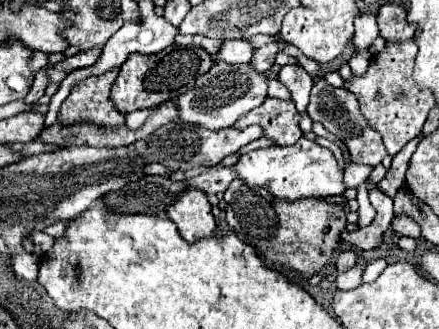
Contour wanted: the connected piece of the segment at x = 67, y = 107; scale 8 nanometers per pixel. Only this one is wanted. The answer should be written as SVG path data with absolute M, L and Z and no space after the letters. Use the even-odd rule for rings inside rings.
M112 68L100 76L88 76L78 82L64 100L58 120L66 126L78 120L92 120L100 128L122 126L124 114L118 112L110 100L110 90L118 72L120 68Z

